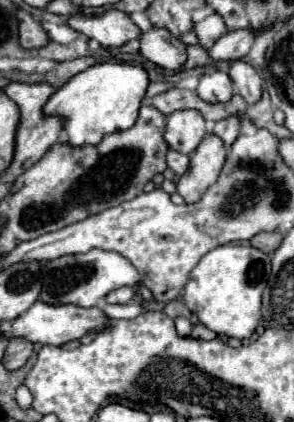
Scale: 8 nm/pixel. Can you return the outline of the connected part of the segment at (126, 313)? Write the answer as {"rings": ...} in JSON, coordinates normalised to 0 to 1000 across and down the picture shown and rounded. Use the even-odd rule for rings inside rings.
{"rings":[[[439,718],[429,723],[364,723],[350,737],[374,756],[452,756],[493,739],[476,718]]]}

